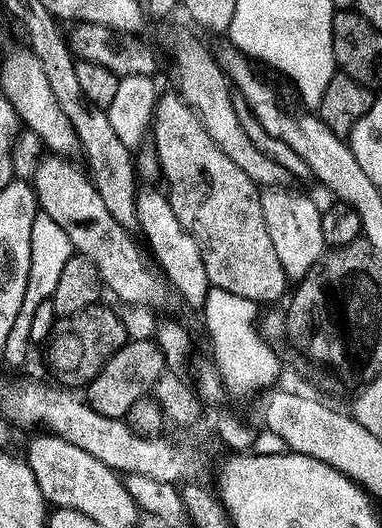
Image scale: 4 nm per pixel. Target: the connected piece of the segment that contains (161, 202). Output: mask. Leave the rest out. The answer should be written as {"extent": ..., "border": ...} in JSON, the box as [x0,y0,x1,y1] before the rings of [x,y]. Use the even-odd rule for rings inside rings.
{"extent":[137,187,211,308],"border":[[[151,187],[145,188],[142,188],[137,195],[140,230],[145,233],[168,284],[173,289],[175,287],[191,306],[204,308],[211,286],[207,271],[204,269],[204,255],[201,253],[200,246],[177,220],[168,196],[151,190]]]}

